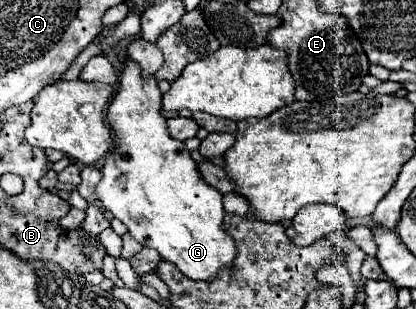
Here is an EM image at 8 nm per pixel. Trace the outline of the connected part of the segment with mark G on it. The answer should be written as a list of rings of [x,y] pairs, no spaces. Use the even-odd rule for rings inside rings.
[[[133,60],[125,64],[119,90],[107,110],[107,122],[115,134],[115,140],[113,148],[105,156],[105,166],[101,170],[103,178],[97,186],[97,198],[117,220],[121,220],[129,228],[129,234],[141,246],[157,250],[161,258],[175,264],[183,276],[205,282],[217,278],[219,270],[229,266],[237,252],[233,238],[229,238],[229,234],[223,230],[223,196],[213,186],[201,180],[197,164],[193,162],[185,144],[169,136],[165,116],[161,114],[161,90],[157,86],[157,80],[141,78],[141,70]]]

